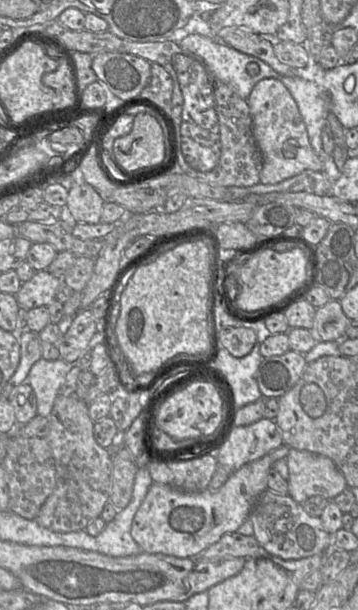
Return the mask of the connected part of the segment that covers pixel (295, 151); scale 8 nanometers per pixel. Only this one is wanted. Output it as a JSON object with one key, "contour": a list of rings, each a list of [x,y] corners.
{"contour":[[[278,79],[259,81],[247,99],[252,118],[252,133],[263,156],[261,184],[276,184],[305,170],[323,171],[323,162],[313,150],[298,106]]]}

